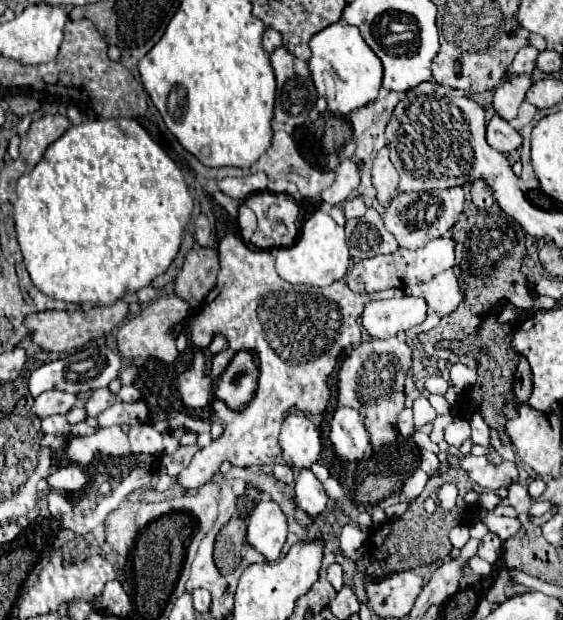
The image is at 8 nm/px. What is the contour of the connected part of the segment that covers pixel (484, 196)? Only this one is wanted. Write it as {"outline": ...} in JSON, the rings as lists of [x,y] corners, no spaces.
{"outline":[[[473,181],[471,183],[471,199],[479,209],[489,209],[495,203],[495,197],[489,191],[489,187],[485,185],[485,181]]]}

